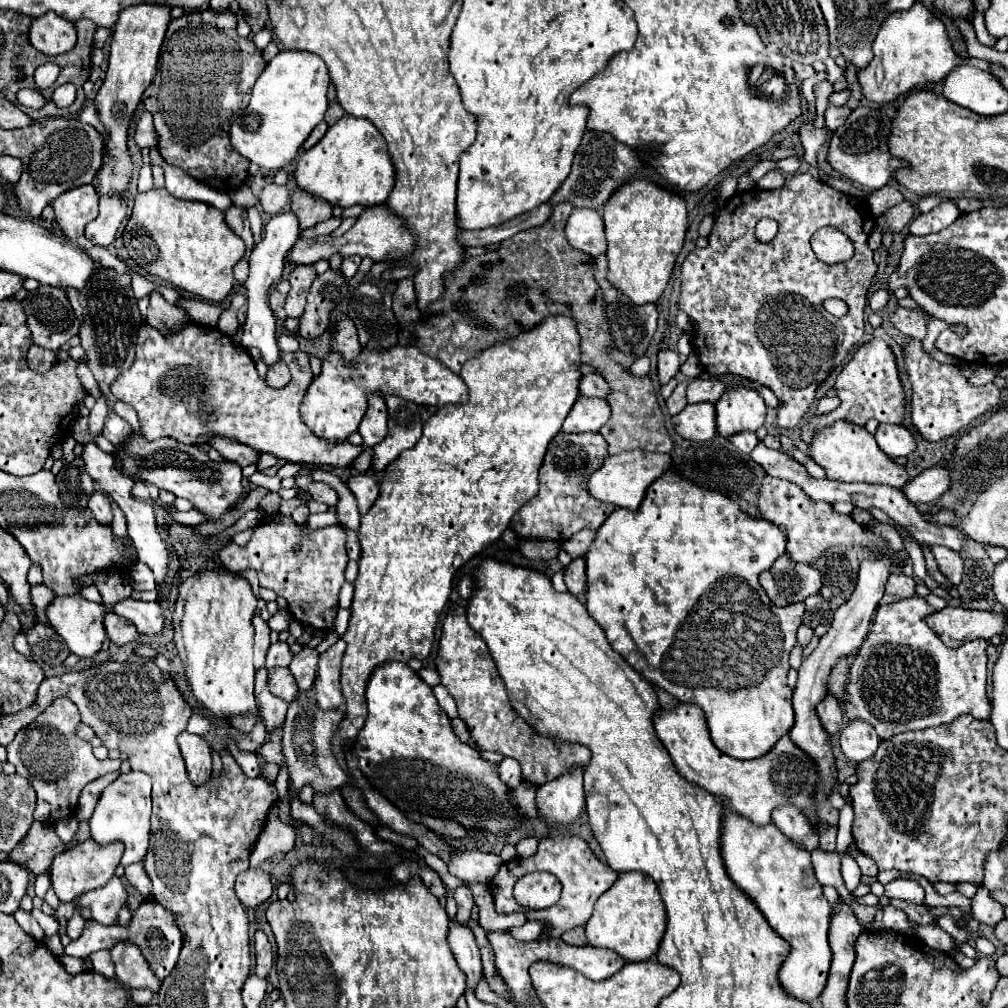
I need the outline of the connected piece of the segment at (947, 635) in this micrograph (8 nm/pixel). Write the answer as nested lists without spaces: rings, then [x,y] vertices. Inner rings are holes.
[[[949,608],[937,610],[927,614],[927,626],[951,648],[965,644],[967,640],[983,638],[989,640],[995,634],[1005,630],[1005,616],[995,612],[979,612],[979,610],[965,610],[965,608]]]

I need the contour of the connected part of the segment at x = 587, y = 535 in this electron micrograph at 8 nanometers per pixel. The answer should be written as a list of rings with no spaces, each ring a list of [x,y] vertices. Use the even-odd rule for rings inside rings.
[[[581,530],[577,534],[573,534],[569,540],[565,540],[561,544],[561,548],[571,556],[571,558],[579,558],[585,556],[585,552],[589,550],[589,544],[593,542],[595,532],[593,530]]]

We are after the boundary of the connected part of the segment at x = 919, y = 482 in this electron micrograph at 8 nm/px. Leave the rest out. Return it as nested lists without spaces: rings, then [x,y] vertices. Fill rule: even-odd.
[[[943,466],[923,470],[913,482],[909,482],[903,492],[911,502],[933,502],[949,488],[949,472]]]

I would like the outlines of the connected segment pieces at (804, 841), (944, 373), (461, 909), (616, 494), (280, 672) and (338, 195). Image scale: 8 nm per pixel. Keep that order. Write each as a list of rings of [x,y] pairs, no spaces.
[[[777,808],[773,816],[773,824],[797,846],[803,850],[815,850],[819,846],[817,832],[807,824],[807,818],[797,808]]]
[[[909,338],[907,346],[903,348],[903,356],[905,356],[911,390],[913,390],[911,420],[913,420],[913,426],[917,428],[917,432],[923,436],[923,440],[927,440],[927,442],[945,440],[999,406],[1001,390],[993,382],[979,386],[979,388],[971,386],[957,366],[941,364],[931,354],[927,354],[923,350],[921,340]]]
[[[459,886],[453,894],[453,898],[457,900],[457,916],[455,922],[467,926],[469,916],[471,916],[471,908],[473,908],[473,898],[471,898],[471,890],[467,886]]]
[[[643,450],[615,454],[615,456],[609,456],[599,470],[593,472],[593,476],[589,478],[589,492],[603,502],[611,502],[615,506],[635,510],[645,498],[647,488],[669,468],[671,468],[669,454],[655,454],[655,452],[643,452]]]
[[[271,668],[269,670],[269,690],[277,698],[283,698],[287,704],[297,700],[299,688],[295,684],[295,678],[291,676],[289,668]]]
[[[343,116],[327,130],[319,144],[299,156],[293,178],[299,190],[325,200],[331,206],[339,204],[341,208],[349,208],[361,204],[363,208],[369,208],[387,200],[395,182],[395,168],[377,128],[365,118]]]

